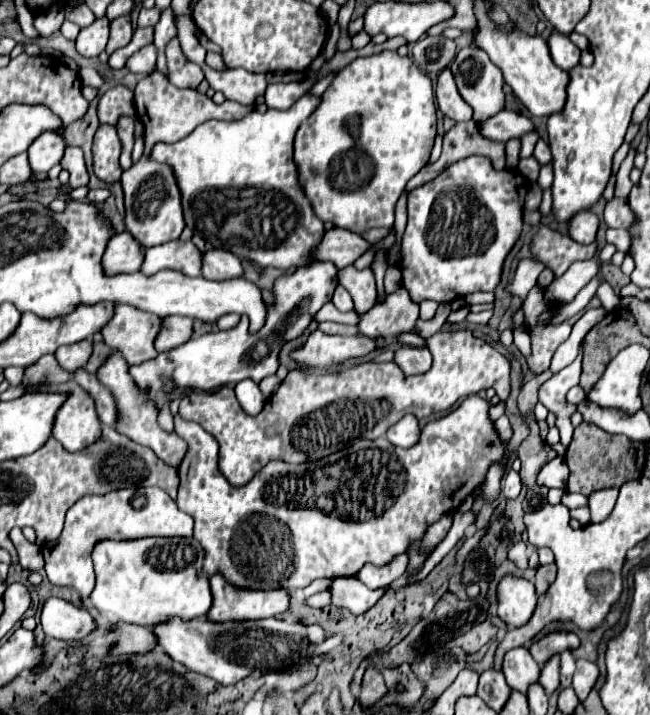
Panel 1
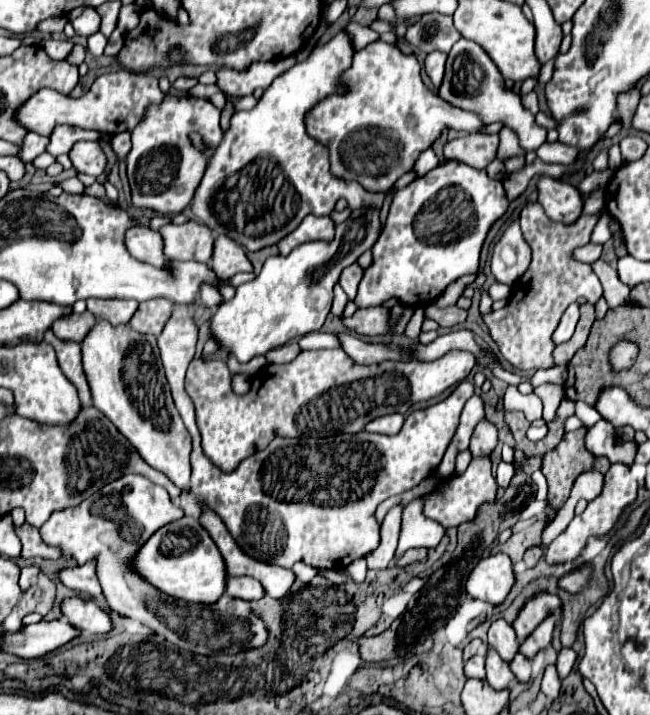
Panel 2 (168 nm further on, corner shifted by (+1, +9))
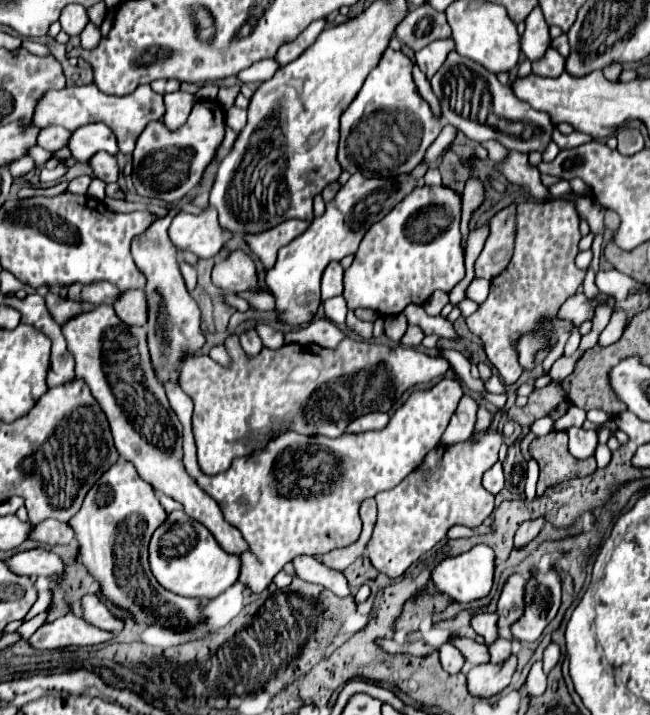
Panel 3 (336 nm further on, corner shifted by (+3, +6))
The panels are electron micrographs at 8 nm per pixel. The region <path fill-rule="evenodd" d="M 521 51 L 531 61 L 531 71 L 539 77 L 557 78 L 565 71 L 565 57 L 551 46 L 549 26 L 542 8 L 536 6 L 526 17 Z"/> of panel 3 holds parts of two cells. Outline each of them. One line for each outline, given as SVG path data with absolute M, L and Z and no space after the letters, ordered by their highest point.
M536 6L526 17L524 33L521 36L521 51L531 62L544 56L545 50L551 46L549 26L544 18L542 8Z
M548 46L543 57L531 62L531 71L539 77L560 77L565 71L565 57L562 57L554 47Z

